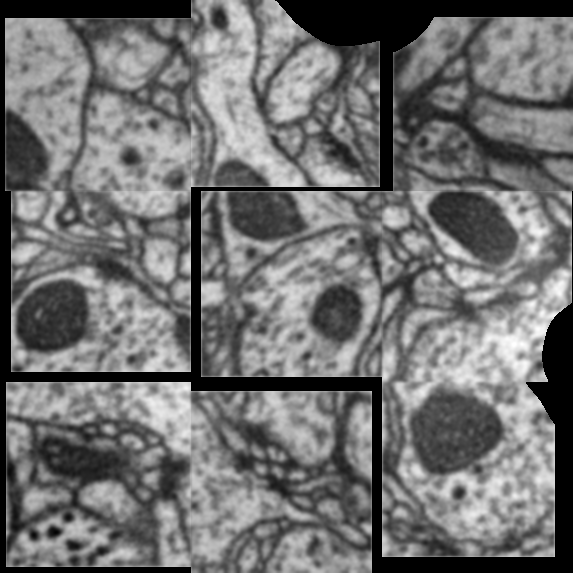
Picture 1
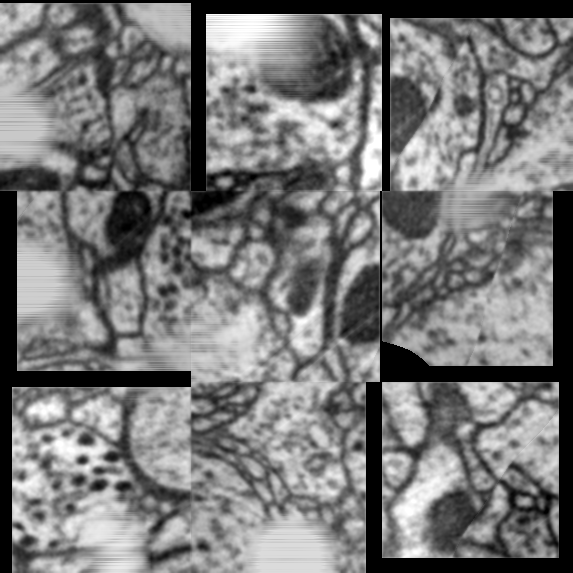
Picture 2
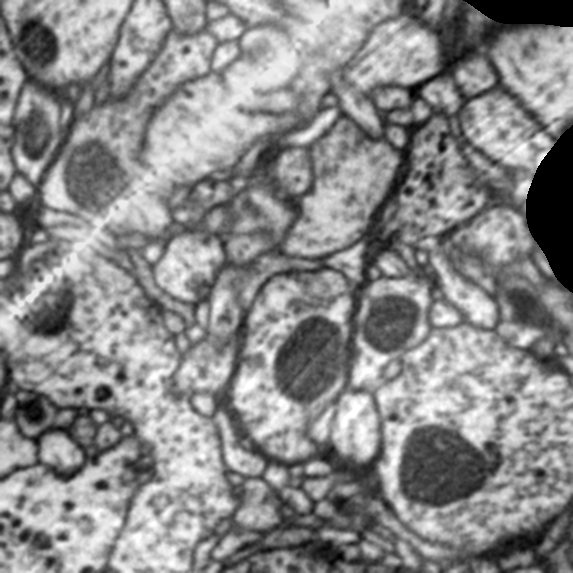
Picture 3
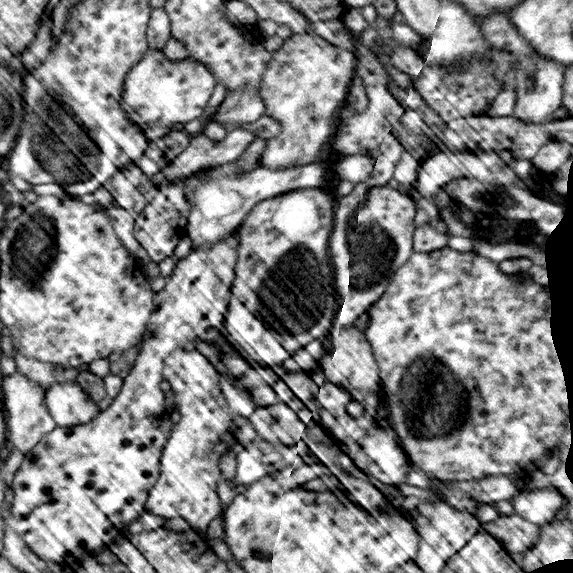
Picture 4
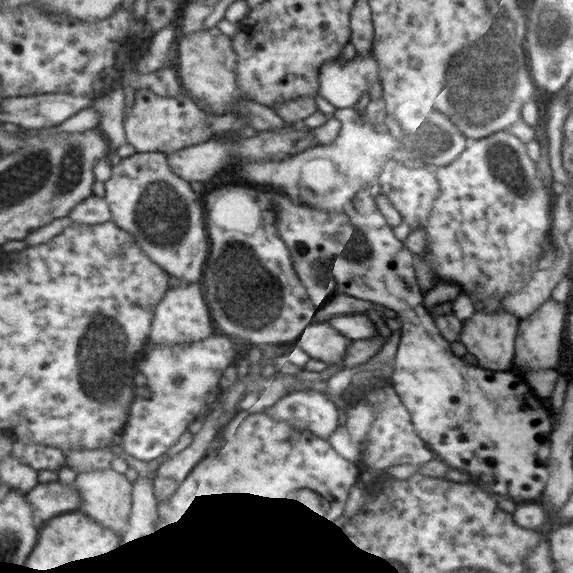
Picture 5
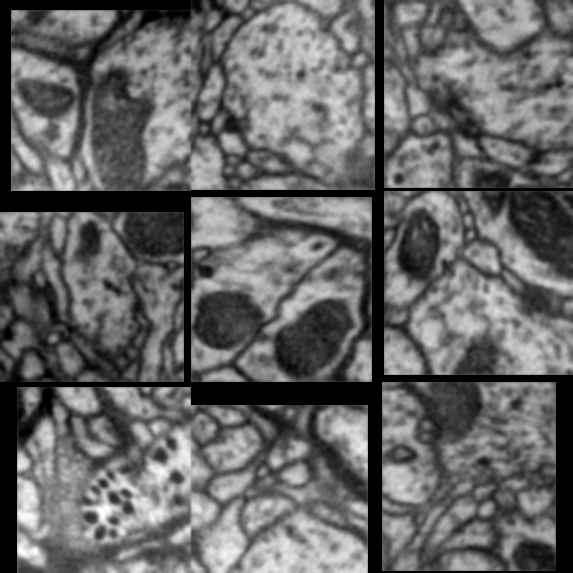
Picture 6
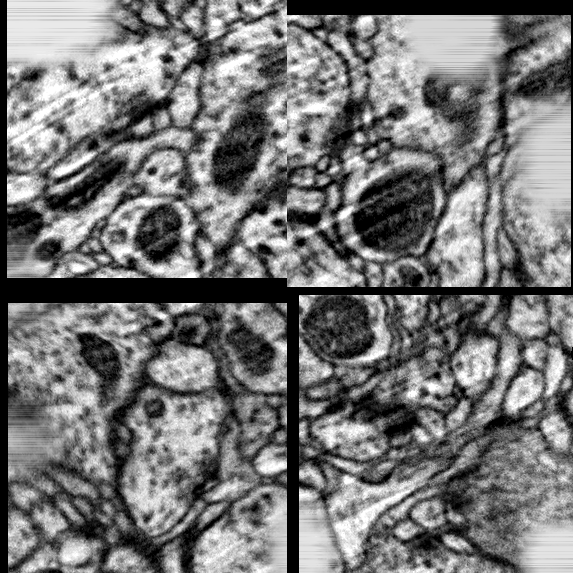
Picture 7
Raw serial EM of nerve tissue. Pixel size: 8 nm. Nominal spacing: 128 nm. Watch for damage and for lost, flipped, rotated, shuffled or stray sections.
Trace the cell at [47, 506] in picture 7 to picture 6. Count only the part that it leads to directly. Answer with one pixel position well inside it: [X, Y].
[535, 501]

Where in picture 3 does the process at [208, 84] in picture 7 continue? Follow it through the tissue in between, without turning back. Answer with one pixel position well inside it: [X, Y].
[268, 43]

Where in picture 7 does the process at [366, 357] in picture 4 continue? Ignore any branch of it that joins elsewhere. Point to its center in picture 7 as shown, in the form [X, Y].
[182, 368]

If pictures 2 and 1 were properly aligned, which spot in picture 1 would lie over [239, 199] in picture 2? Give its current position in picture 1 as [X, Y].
[450, 231]

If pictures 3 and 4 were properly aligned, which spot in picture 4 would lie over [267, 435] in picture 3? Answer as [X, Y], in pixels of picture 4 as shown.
[267, 362]

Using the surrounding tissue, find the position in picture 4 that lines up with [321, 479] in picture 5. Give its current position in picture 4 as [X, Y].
[253, 520]

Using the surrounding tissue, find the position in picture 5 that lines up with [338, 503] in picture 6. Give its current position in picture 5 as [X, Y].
[214, 429]

